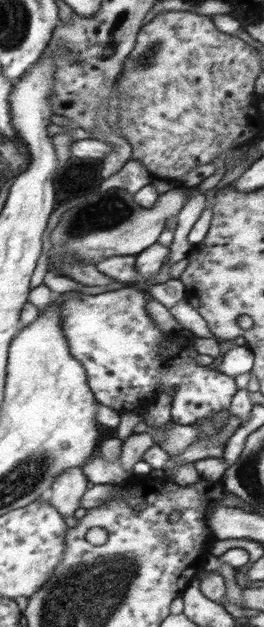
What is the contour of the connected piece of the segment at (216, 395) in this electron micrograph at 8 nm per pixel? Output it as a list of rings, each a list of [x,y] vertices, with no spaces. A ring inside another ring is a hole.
[[[153,244],[136,258],[136,282],[96,295],[73,292],[71,297],[65,297],[60,317],[71,352],[87,370],[88,385],[101,405],[107,405],[120,413],[130,412],[136,407],[149,407],[161,393],[172,389],[171,421],[190,425],[230,408],[236,393],[236,383],[231,376],[218,370],[212,371],[212,368],[196,362],[196,337],[180,337],[176,331],[164,337],[148,317],[148,287],[153,286],[153,281],[149,279],[160,271],[164,257],[170,253],[170,246]],[[167,339],[169,346],[165,349],[169,350],[161,348]]]

